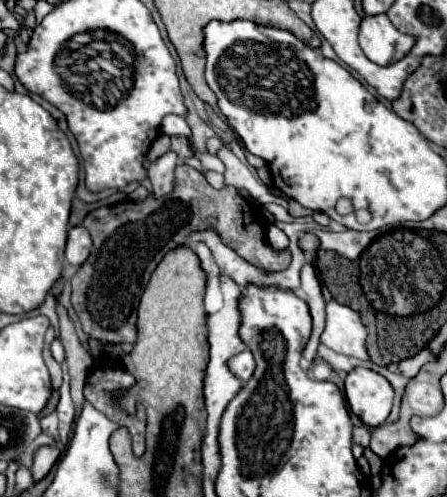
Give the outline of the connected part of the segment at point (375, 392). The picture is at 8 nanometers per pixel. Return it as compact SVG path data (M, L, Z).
M355 367L347 373L345 395L351 411L369 427L381 425L393 405L391 383L367 367Z

